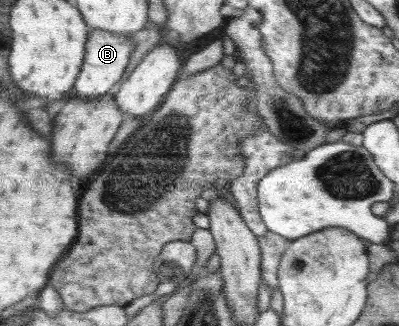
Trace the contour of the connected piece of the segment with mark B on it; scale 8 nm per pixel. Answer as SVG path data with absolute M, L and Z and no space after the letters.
M90 30L85 46L84 62L73 87L76 90L76 96L84 100L96 100L107 94L115 84L122 80L134 47L136 44L132 40L132 35L120 36L106 30Z

